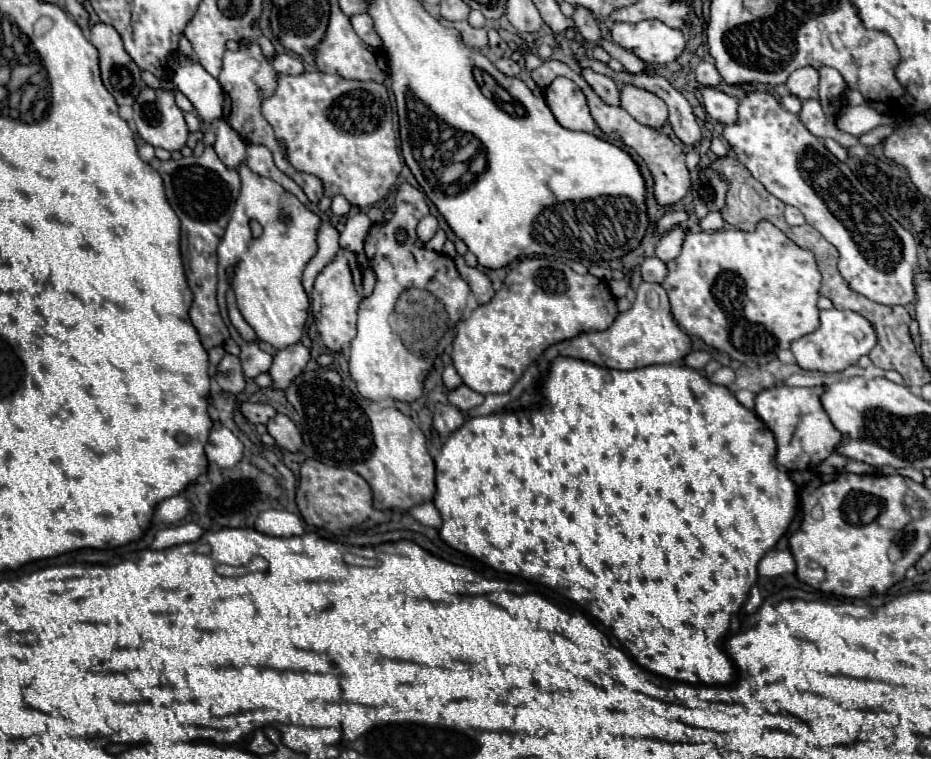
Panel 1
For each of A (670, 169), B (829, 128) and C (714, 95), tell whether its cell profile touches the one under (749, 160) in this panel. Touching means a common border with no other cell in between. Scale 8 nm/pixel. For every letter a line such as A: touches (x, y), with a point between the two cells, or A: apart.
A: apart
B: touches (808, 129)
C: touches (737, 118)

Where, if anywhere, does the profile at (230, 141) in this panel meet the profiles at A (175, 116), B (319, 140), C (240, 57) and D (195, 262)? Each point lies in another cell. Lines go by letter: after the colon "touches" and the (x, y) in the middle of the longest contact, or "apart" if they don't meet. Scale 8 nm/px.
A: apart
B: apart
C: touches (235, 130)
D: touches (221, 160)

